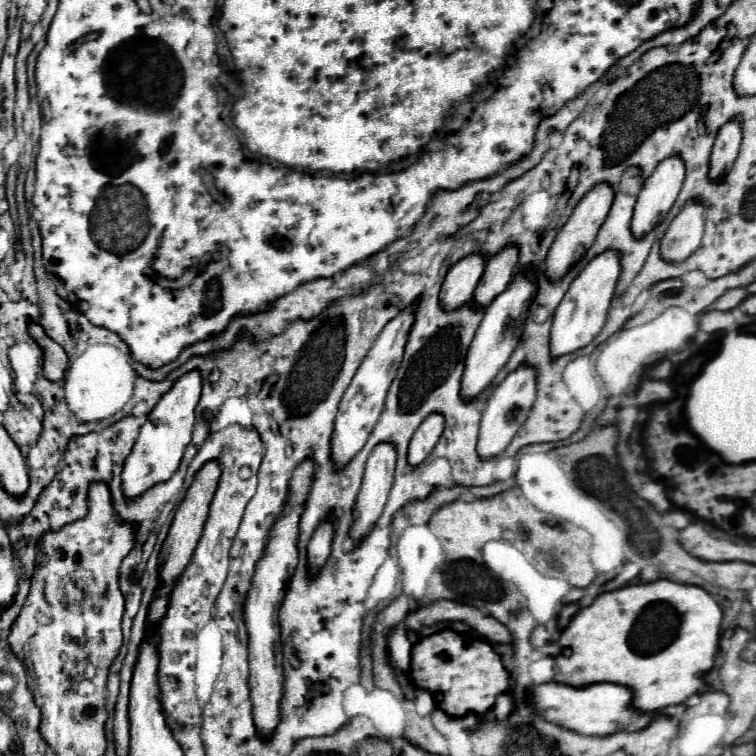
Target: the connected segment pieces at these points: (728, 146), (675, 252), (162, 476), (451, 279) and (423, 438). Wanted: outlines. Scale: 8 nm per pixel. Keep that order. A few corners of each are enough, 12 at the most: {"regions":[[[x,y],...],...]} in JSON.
{"regions":[[[740,124],[720,128],[710,156],[710,180],[730,172],[738,156]],[[690,202],[660,240],[666,262],[686,260],[702,240],[704,204]],[[184,374],[154,406],[124,462],[136,498],[178,470],[202,378]],[[466,256],[448,270],[442,290],[446,312],[470,302],[484,256]],[[430,414],[414,432],[408,466],[422,464],[444,430],[444,418]]]}

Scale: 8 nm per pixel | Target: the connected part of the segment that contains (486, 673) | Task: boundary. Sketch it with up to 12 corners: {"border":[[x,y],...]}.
{"border":[[454,630],[412,648],[410,678],[448,716],[510,684],[492,644]]}

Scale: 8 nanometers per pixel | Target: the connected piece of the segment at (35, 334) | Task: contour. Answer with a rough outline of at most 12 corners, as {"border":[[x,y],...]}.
{"border":[[30,324],[30,336],[44,348],[44,376],[64,378],[68,356],[52,342],[40,324]]}

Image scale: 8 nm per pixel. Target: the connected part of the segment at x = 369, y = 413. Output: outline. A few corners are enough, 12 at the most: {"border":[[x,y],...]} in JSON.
{"border":[[414,322],[384,326],[344,392],[330,440],[334,468],[360,452],[384,408]]}

